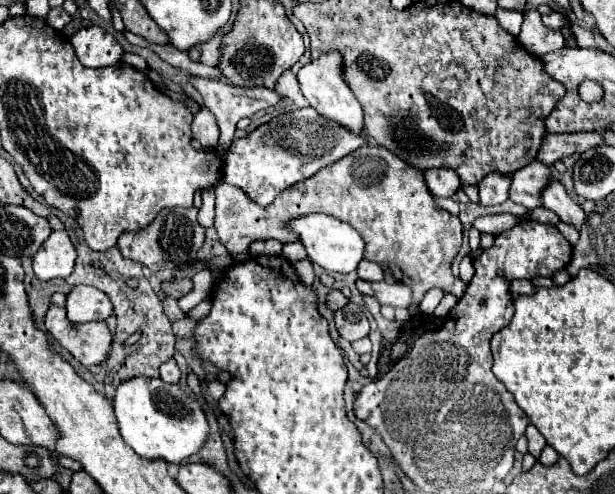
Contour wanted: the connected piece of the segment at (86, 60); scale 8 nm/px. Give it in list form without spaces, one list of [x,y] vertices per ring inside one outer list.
[[[100,26],[82,28],[76,34],[68,36],[68,42],[74,46],[78,60],[90,68],[116,64],[124,56],[124,48],[120,46],[120,42]]]

